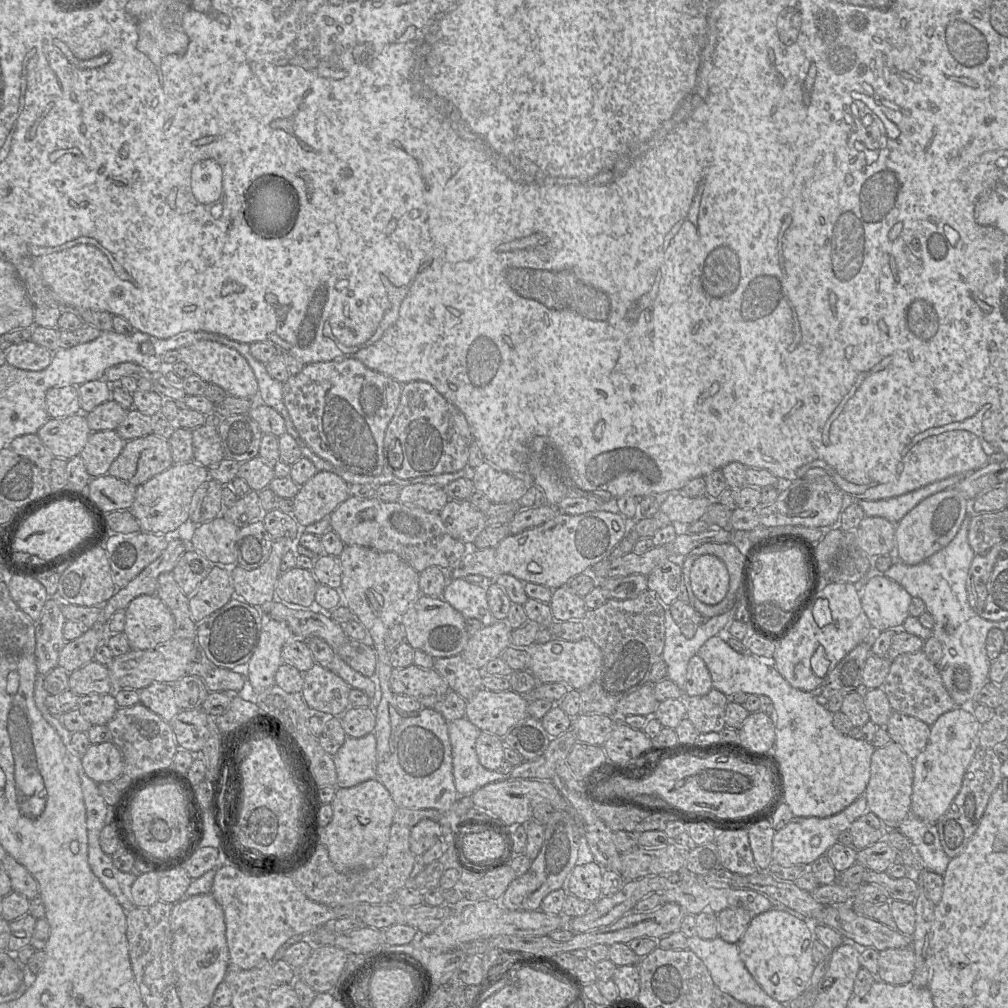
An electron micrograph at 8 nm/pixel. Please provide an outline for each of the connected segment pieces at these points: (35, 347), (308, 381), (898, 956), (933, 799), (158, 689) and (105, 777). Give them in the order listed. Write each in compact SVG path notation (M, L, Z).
M32 340L11 346L6 352L6 362L16 368L41 371L52 361L53 352Z
M356 358L311 363L283 383L283 400L291 420L306 445L341 470L377 476L384 471L383 443L386 428L400 401L402 384L365 366Z
M911 946L879 952L877 979L893 985L903 985L912 980L914 970L915 954Z
M961 707L944 713L931 726L926 747L913 760L912 815L927 823L936 824L946 813L961 789L967 767L979 749L980 726L975 716Z
M152 683L137 691L140 703L167 722L170 722L180 711L175 701L173 684Z
M112 742L91 744L82 757L86 775L96 783L114 781L123 774L123 757Z

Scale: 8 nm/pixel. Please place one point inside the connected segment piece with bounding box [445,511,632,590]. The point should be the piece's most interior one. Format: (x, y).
(550, 554)

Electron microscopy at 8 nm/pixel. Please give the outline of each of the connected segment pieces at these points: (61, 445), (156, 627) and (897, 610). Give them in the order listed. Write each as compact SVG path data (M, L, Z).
M82 412L61 418L50 417L37 432L55 458L66 460L81 453L90 434L86 414Z
M141 595L126 607L123 633L131 649L150 650L173 638L174 618L157 595Z
M874 575L861 593L862 608L873 632L901 629L910 615L912 596L896 581L884 575Z

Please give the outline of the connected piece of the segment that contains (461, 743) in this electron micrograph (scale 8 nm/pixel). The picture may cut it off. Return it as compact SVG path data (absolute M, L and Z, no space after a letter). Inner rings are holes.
M466 717L448 721L452 749L453 777L459 796L472 795L479 788L507 779L507 776L483 767L477 757L476 740L481 731Z

